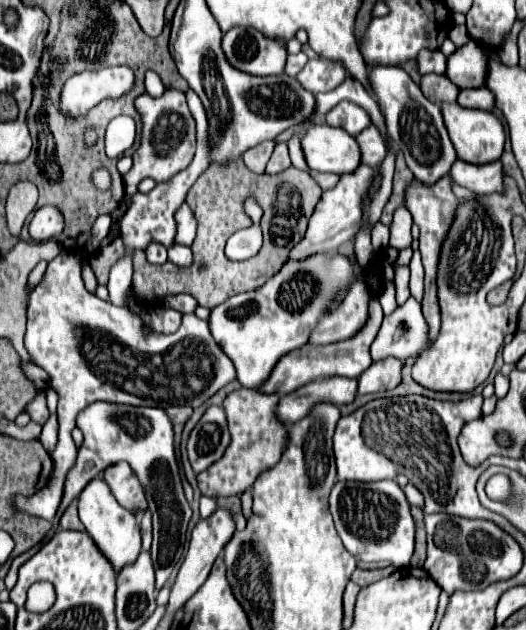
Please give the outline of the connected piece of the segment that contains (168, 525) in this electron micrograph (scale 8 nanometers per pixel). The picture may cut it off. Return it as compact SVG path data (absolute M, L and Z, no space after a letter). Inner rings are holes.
M92 403L88 405L80 415L78 415L78 427L84 433L84 445L78 451L78 461L74 465L74 469L68 473L68 479L64 483L64 497L60 503L60 509L56 513L54 519L54 527L52 531L46 535L46 539L50 539L56 533L58 521L64 515L66 507L80 495L80 491L92 481L96 479L100 473L104 473L104 467L110 467L118 461L126 461L132 471L136 471L136 477L140 479L140 485L144 487L146 499L148 499L148 511L152 513L152 523L154 523L154 541L152 541L152 563L154 563L154 571L156 571L156 587L162 589L164 583L170 579L170 573L174 571L174 567L180 563L182 553L184 553L184 543L186 543L186 529L192 517L192 509L184 497L184 489L182 489L182 479L180 479L180 467L178 467L178 459L176 459L176 449L174 449L174 425L168 417L168 413L164 409L158 407L132 407L132 405L114 405L114 403Z

